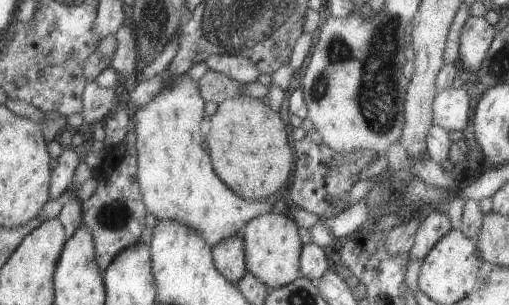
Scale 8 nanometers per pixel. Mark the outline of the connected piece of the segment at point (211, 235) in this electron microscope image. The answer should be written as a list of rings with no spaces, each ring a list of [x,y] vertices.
[[[168,69],[164,75],[167,84],[145,106],[132,109],[132,129],[137,135],[137,178],[143,193],[143,200],[148,213],[158,220],[173,219],[195,227],[211,247],[222,240],[242,231],[243,227],[254,216],[272,212],[274,202],[247,200],[232,191],[218,177],[212,165],[209,151],[202,147],[204,137],[200,123],[204,119],[205,101],[199,83],[192,79],[187,71],[183,74],[170,74]]]

